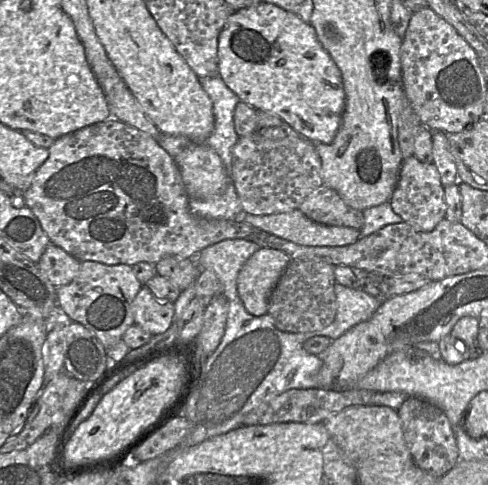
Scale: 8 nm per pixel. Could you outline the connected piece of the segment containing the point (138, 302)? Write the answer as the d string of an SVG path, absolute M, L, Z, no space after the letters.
M143 286L132 302L134 325L152 336L162 334L173 322L174 303L157 298Z

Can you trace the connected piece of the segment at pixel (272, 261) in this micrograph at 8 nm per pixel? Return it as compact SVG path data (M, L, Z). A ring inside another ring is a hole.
M261 248L238 273L237 292L246 311L253 316L268 312L268 301L291 259L275 249Z

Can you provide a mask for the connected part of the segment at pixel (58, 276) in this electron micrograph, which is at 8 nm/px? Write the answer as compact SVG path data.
M49 243L43 252L38 268L55 287L71 283L78 275L81 262L62 248Z

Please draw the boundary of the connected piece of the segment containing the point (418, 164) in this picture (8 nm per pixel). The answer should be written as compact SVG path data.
M414 155L405 158L389 202L392 210L402 218L403 222L410 224L418 231L433 230L445 218L446 213L444 187L436 166L433 163L423 163Z

